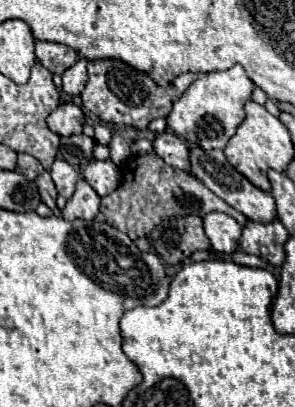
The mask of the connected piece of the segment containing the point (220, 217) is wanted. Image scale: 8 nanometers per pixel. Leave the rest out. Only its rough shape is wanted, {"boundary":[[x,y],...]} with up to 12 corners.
{"boundary":[[224,212],[204,216],[212,248],[230,254],[242,226]]}

